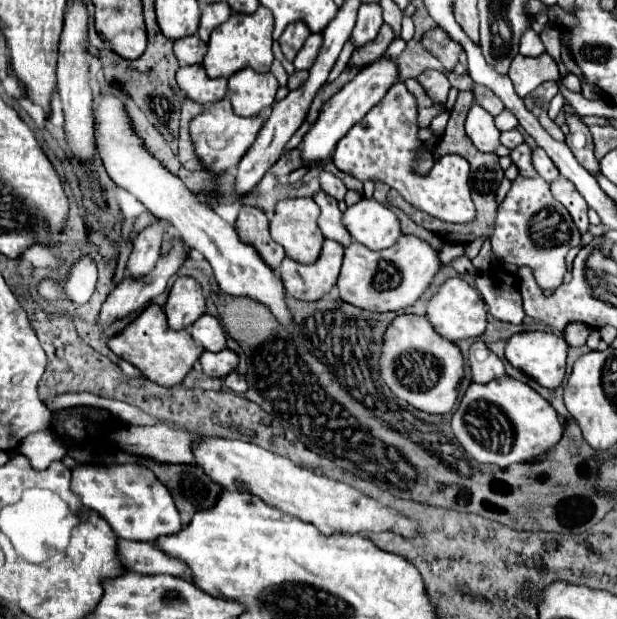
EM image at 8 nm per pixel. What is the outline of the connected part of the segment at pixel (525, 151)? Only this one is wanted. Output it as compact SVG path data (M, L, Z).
M521 143L519 147L515 147L515 149L509 153L509 157L511 157L513 165L517 165L519 175L523 175L523 177L535 177L535 175L537 175L537 171L533 169L533 165L531 165L531 161L529 161L531 149L529 149L525 143Z

